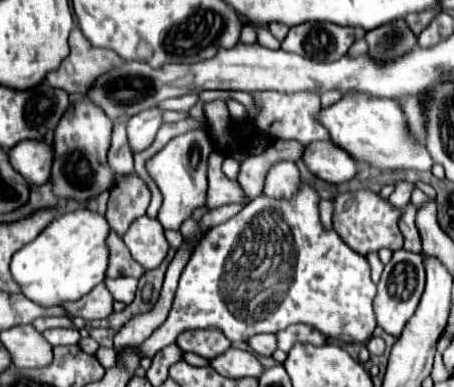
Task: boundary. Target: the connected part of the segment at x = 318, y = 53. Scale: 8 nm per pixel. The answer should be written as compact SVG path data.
M307 22L293 26L287 38L281 42L285 52L303 54L311 60L339 60L347 54L355 38L363 36L361 28L337 26L331 22Z

